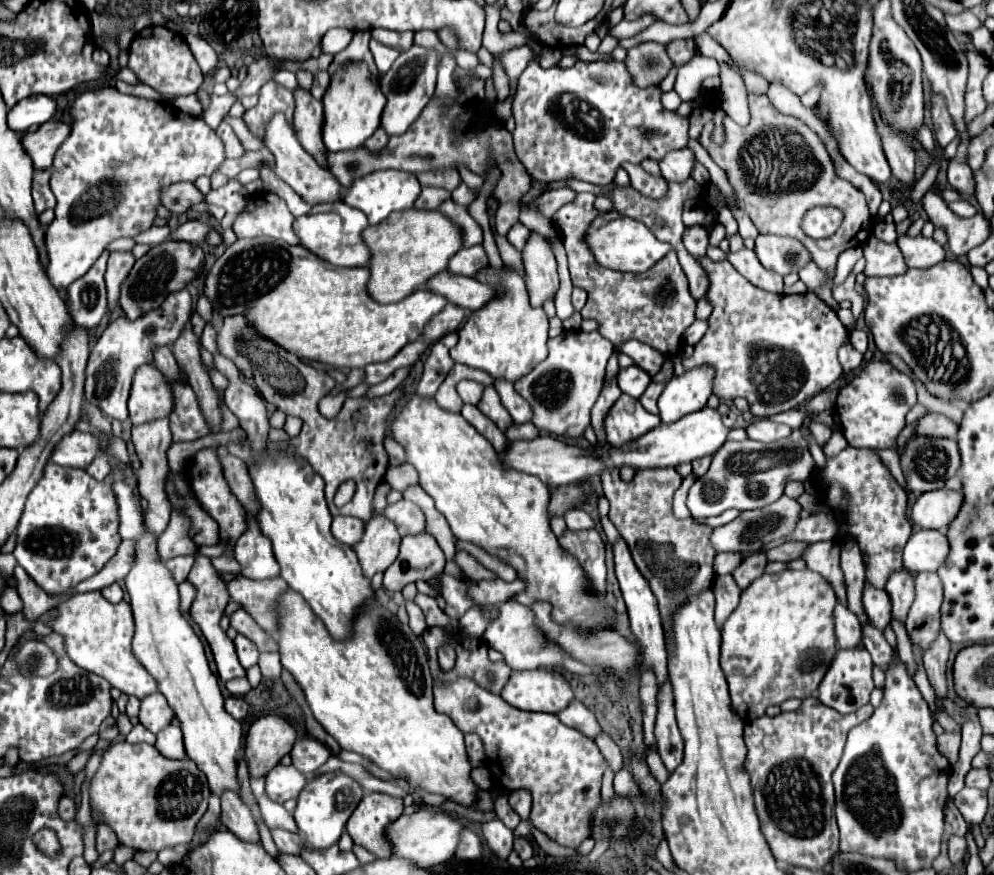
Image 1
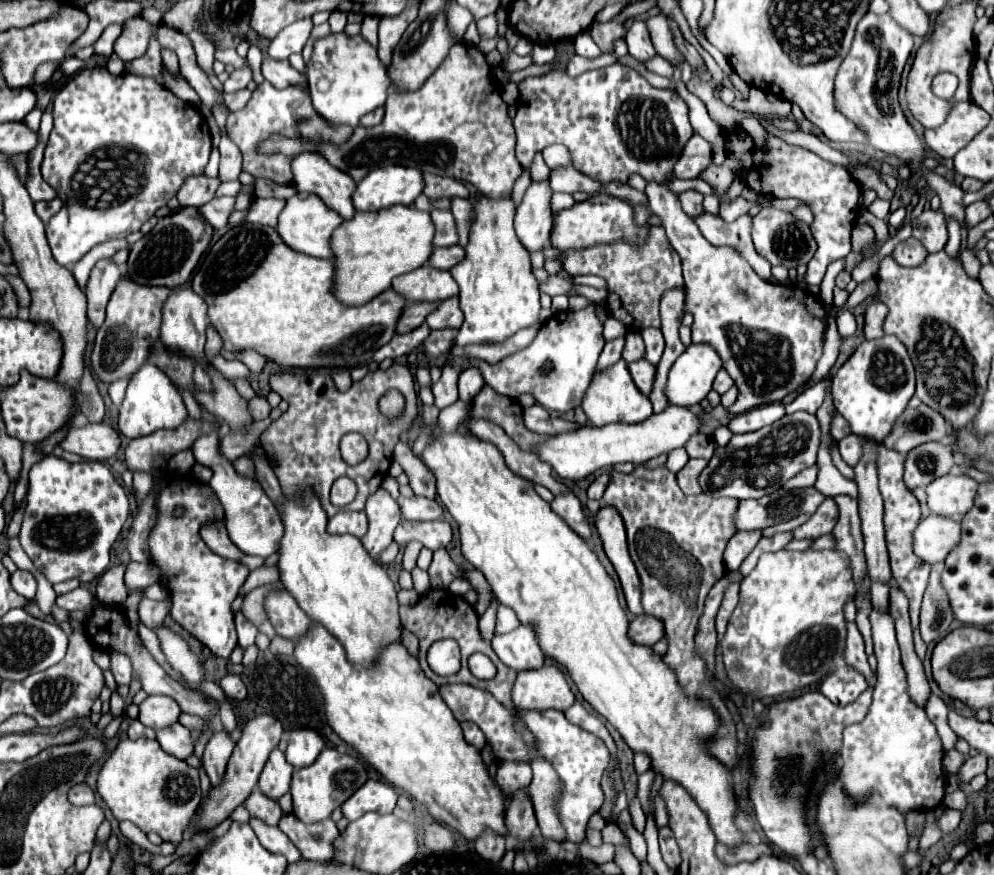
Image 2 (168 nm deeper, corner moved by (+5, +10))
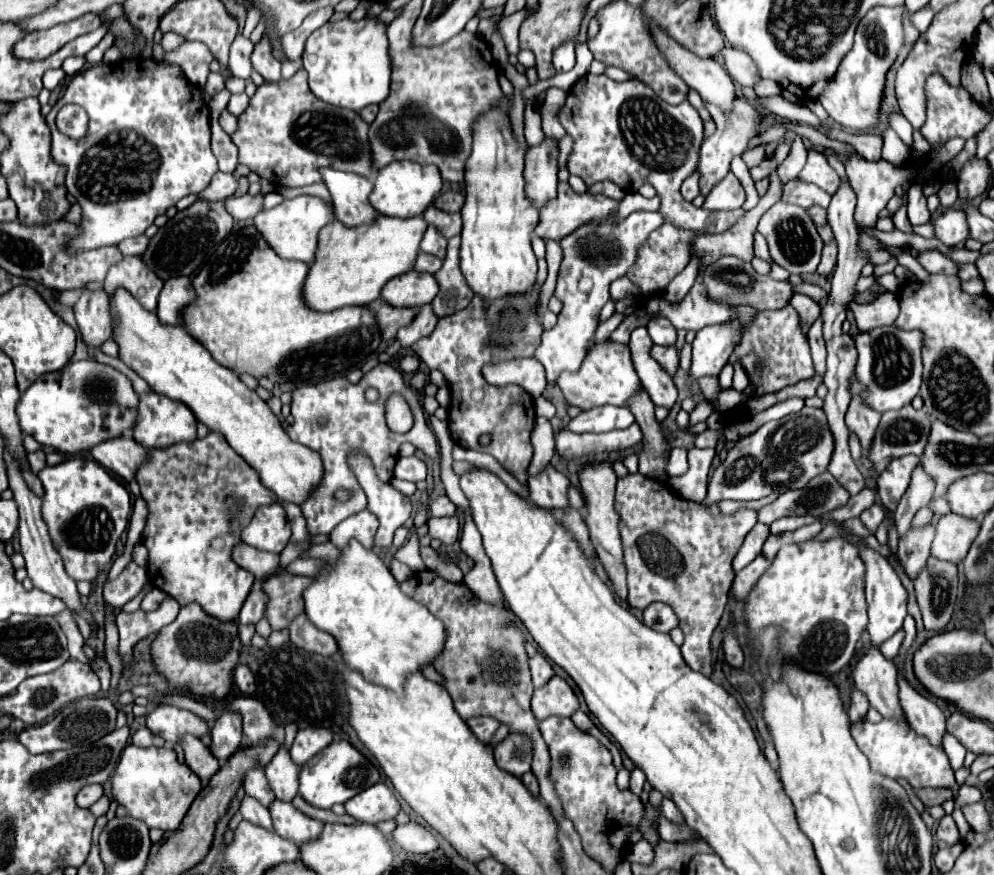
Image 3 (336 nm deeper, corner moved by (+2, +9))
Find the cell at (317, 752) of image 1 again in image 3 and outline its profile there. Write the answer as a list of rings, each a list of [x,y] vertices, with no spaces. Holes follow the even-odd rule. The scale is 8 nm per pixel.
[[[306,727],[300,729],[292,747],[290,747],[290,757],[296,765],[304,765],[308,759],[312,759],[316,753],[320,753],[326,745],[332,743],[332,733],[328,729],[320,727]]]

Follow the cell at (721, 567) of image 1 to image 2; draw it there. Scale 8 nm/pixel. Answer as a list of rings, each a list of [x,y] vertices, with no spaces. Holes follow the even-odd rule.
[[[737,532],[727,542],[723,560],[725,560],[725,566],[729,572],[735,572],[741,566],[741,562],[753,550],[753,546],[759,542],[759,538],[761,538],[761,532]]]

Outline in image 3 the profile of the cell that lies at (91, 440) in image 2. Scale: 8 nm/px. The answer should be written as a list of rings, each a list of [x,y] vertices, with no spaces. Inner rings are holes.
[[[132,437],[108,439],[92,447],[90,453],[102,467],[124,477],[126,481],[132,481],[140,465],[148,461],[148,451],[140,443],[136,443]]]

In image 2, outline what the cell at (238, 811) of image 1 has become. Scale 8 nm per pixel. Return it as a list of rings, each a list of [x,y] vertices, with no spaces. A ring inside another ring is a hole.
[[[217,730],[217,734],[213,734],[209,744],[205,746],[203,768],[211,780],[211,786],[221,784],[225,768],[227,768],[227,760],[233,752],[233,746],[235,746],[235,742],[223,730]]]

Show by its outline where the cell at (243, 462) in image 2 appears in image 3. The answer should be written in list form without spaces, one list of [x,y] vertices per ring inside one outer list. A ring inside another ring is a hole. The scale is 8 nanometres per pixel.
[[[210,433],[206,439],[196,439],[192,443],[152,449],[148,453],[148,465],[142,465],[136,475],[142,499],[148,505],[148,517],[142,531],[142,541],[132,547],[132,559],[136,561],[136,565],[142,567],[146,567],[148,563],[150,583],[174,597],[180,605],[196,601],[204,607],[208,615],[220,621],[238,619],[240,607],[248,597],[254,577],[232,561],[232,549],[242,543],[240,533],[244,525],[252,521],[256,509],[260,505],[276,503],[276,495],[260,483],[258,473],[240,455],[236,455],[236,451],[232,451],[232,447],[224,441],[220,433]]]

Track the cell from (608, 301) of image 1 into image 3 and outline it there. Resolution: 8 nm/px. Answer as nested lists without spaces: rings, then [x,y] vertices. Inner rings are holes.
[[[664,223],[660,229],[656,229],[648,241],[640,247],[638,259],[632,265],[632,269],[626,273],[626,277],[636,283],[642,291],[642,295],[656,295],[662,287],[666,287],[690,261],[690,247],[692,247],[692,237],[698,233],[690,233],[688,229],[674,227],[670,223]]]

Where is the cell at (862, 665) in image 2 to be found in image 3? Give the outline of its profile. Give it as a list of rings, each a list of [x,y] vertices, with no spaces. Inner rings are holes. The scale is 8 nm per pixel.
[[[870,649],[854,667],[854,683],[866,693],[870,705],[884,717],[896,717],[904,721],[896,689],[896,667],[878,649]]]

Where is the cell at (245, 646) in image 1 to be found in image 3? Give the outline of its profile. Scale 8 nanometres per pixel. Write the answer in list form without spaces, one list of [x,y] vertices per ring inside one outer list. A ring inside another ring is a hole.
[[[254,581],[254,585],[240,609],[238,623],[258,623],[264,615],[264,601],[268,601],[268,597],[264,597],[262,581]]]

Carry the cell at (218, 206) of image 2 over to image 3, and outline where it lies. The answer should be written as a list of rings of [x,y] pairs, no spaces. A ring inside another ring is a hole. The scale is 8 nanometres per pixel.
[[[264,193],[258,195],[242,195],[242,197],[230,197],[226,199],[226,209],[236,221],[252,219],[256,213],[262,211],[264,205]]]

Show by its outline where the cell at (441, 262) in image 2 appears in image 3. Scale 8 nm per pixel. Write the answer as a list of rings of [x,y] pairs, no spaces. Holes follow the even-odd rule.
[[[418,253],[414,271],[420,271],[420,273],[432,273],[432,275],[434,275],[440,267],[442,267],[442,261],[440,261],[438,257],[426,255],[426,253]]]

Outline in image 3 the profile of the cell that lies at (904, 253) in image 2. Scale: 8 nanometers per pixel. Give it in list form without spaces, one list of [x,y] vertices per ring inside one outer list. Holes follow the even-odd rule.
[[[924,251],[924,253],[920,253],[918,261],[928,273],[944,273],[944,275],[958,273],[958,269],[956,269],[958,263],[954,263],[950,257],[946,257],[940,251]]]

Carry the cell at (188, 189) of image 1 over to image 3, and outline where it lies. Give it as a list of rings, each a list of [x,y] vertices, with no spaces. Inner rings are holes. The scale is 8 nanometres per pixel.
[[[218,171],[210,183],[210,187],[200,193],[200,199],[206,199],[206,201],[218,201],[218,199],[226,199],[230,195],[234,195],[234,191],[238,189],[238,179],[234,175],[228,175],[228,173],[222,173]]]

